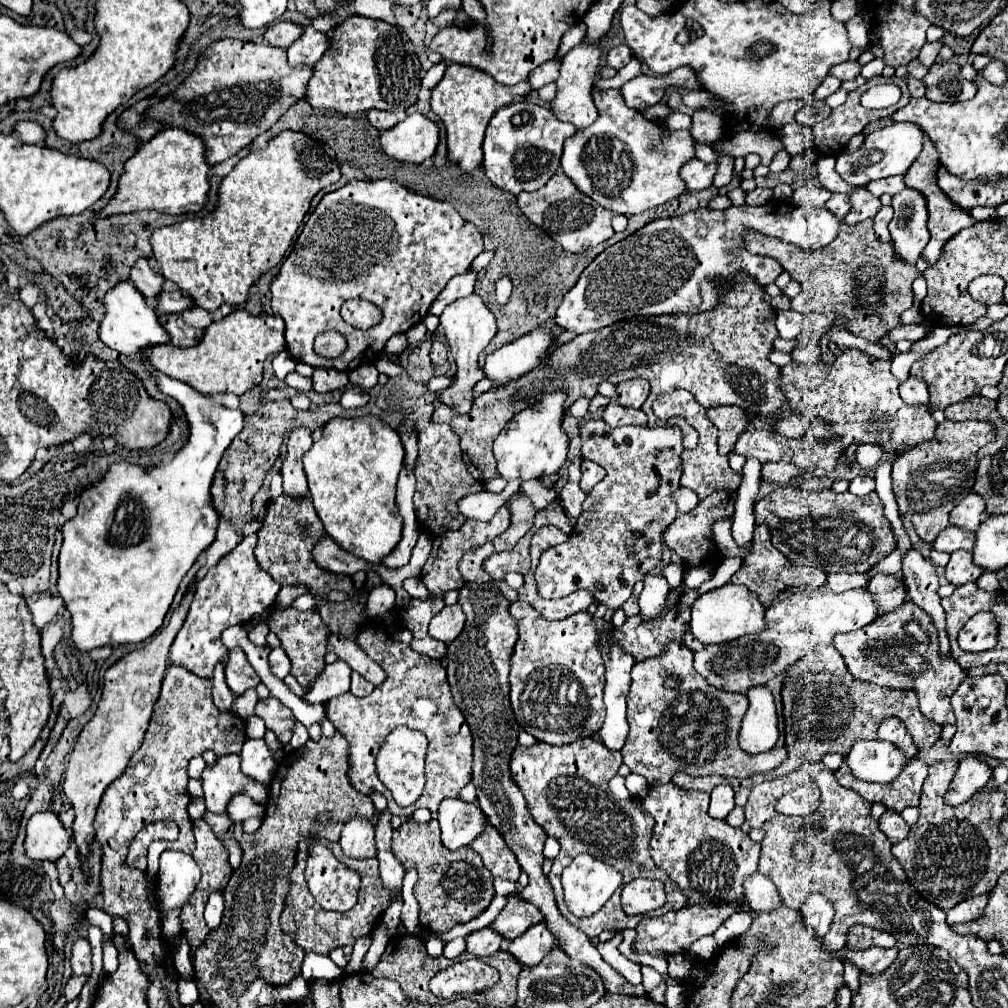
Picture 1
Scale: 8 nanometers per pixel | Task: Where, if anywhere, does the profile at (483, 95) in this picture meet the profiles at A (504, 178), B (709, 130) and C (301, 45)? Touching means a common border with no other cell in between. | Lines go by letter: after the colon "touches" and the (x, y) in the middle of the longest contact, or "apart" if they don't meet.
A: touches (489, 122)
B: apart
C: apart

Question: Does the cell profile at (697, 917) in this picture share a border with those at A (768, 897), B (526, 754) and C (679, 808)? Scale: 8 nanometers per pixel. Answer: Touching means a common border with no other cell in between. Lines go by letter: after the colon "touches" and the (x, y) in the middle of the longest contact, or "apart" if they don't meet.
A: touches (748, 905)
B: touches (676, 910)
C: touches (716, 904)

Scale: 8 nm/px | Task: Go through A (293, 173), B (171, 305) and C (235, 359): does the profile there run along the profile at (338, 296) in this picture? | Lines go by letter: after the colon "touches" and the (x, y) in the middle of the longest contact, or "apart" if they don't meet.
A: touches (284, 257)
B: apart
C: touches (284, 326)

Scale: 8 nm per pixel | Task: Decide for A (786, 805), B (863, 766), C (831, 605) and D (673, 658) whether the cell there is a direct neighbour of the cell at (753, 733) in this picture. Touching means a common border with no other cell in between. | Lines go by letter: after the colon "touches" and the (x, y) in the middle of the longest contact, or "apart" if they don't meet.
A: apart
B: apart
C: touches (755, 686)
D: touches (739, 732)

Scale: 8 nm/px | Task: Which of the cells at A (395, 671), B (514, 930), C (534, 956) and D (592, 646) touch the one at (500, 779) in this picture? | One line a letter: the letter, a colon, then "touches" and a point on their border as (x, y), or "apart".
A: touches (463, 717)
B: touches (530, 903)
C: touches (550, 932)
D: touches (510, 667)

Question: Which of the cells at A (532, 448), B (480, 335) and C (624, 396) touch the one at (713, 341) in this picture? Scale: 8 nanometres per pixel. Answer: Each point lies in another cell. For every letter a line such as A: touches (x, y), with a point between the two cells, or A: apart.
A: touches (517, 414)
B: touches (455, 410)
C: touches (640, 378)

